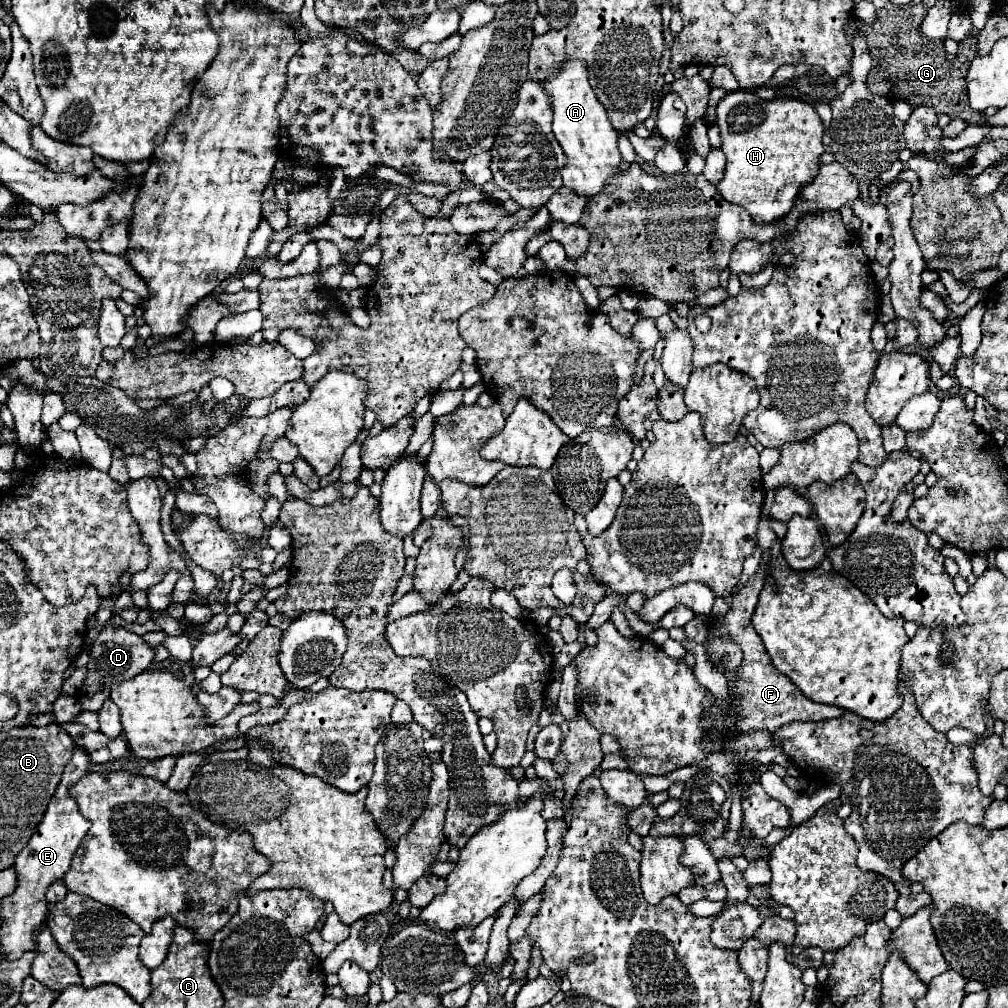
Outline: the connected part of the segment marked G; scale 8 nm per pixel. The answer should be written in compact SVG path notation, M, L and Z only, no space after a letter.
M888 2L882 10L876 12L874 24L856 20L860 32L866 34L866 40L870 46L870 56L872 56L872 70L866 80L870 92L876 92L888 100L906 100L912 108L932 106L936 110L936 114L948 114L950 118L962 118L968 124L984 124L984 116L980 116L980 112L972 110L968 104L968 94L966 94L968 64L962 64L956 56L948 60L948 54L944 50L944 40L928 40L922 34L920 26L922 26L926 12L928 10L924 4L906 4L904 8L896 8L896 4Z

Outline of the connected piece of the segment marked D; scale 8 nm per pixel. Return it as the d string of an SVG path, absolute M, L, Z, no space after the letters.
M104 626L104 630L100 632L100 636L96 638L96 642L90 648L90 662L88 662L88 672L86 672L86 680L80 688L80 704L82 710L92 710L98 712L102 702L108 698L108 688L114 682L120 680L128 680L140 672L144 672L150 664L154 662L154 648L148 646L142 636L120 628L120 626Z

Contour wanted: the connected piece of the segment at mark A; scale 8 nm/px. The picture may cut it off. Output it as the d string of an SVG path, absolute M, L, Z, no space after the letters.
M568 60L562 64L562 72L544 82L548 96L552 98L554 126L552 132L560 142L568 162L562 168L564 186L580 196L596 196L608 186L612 176L620 174L622 156L618 152L618 132L612 128L606 108L598 102L594 90L588 84L588 72L584 60Z

